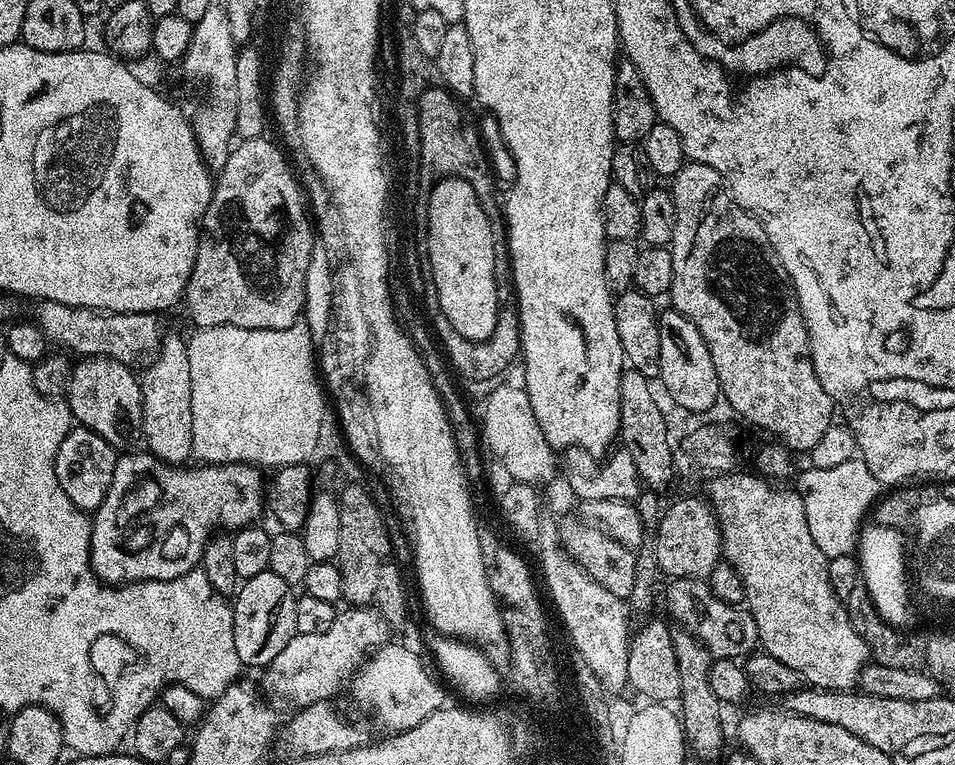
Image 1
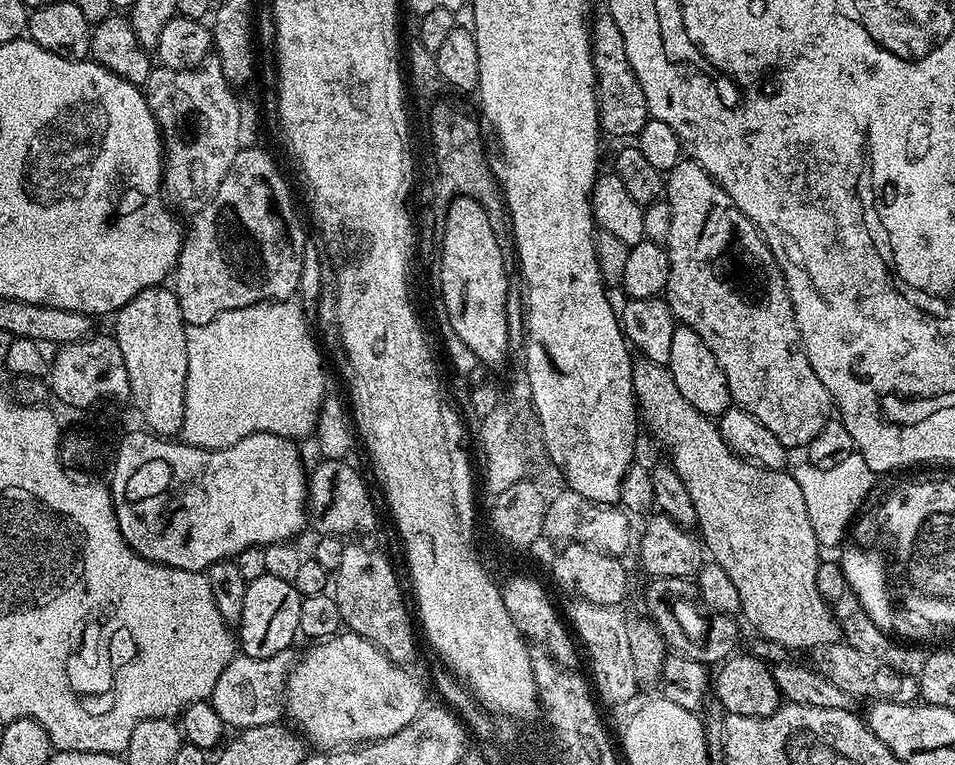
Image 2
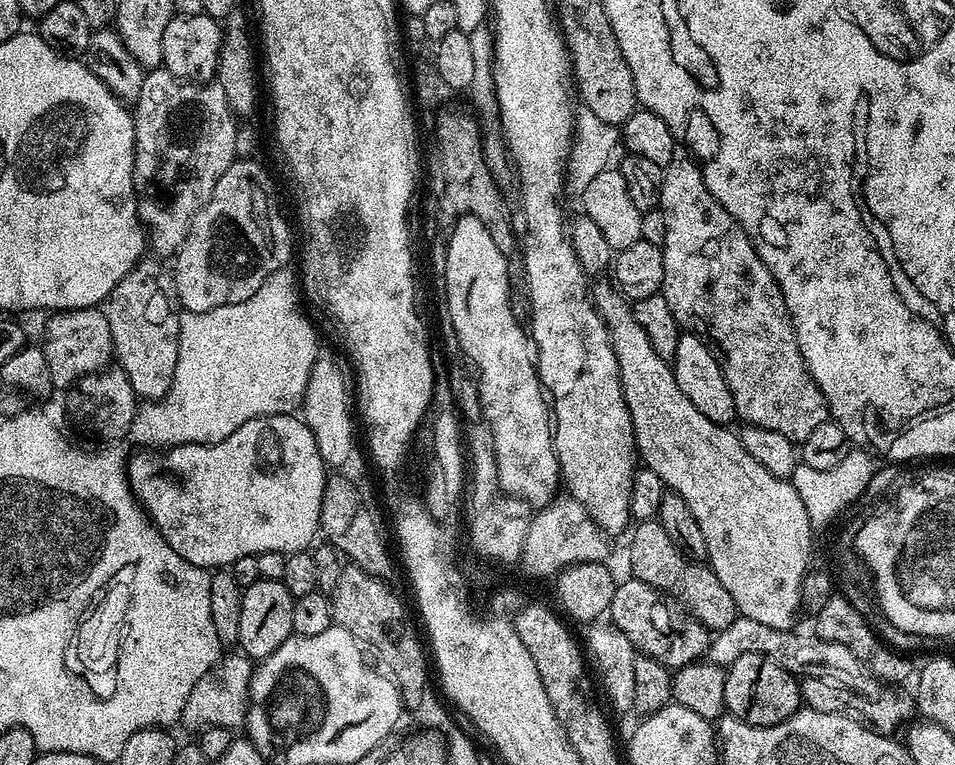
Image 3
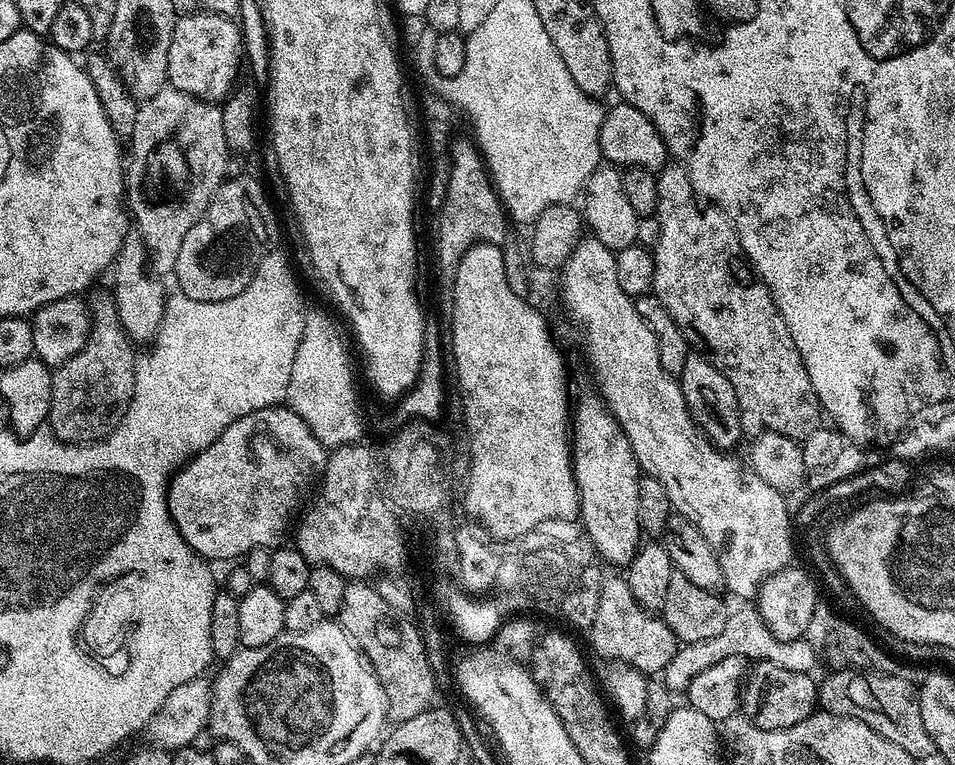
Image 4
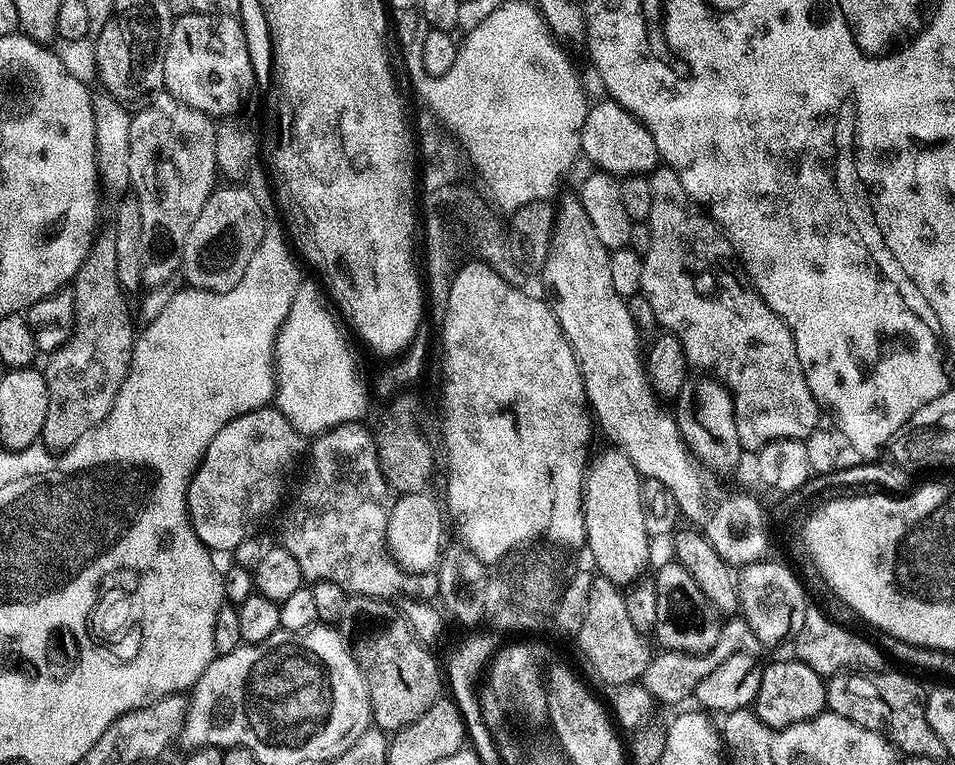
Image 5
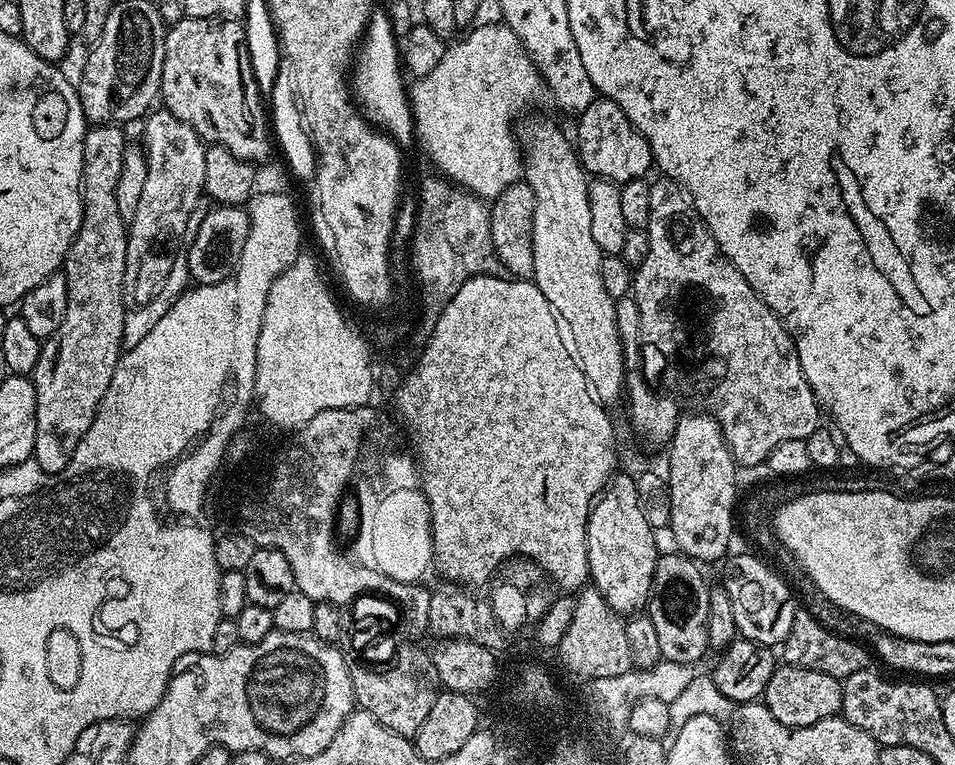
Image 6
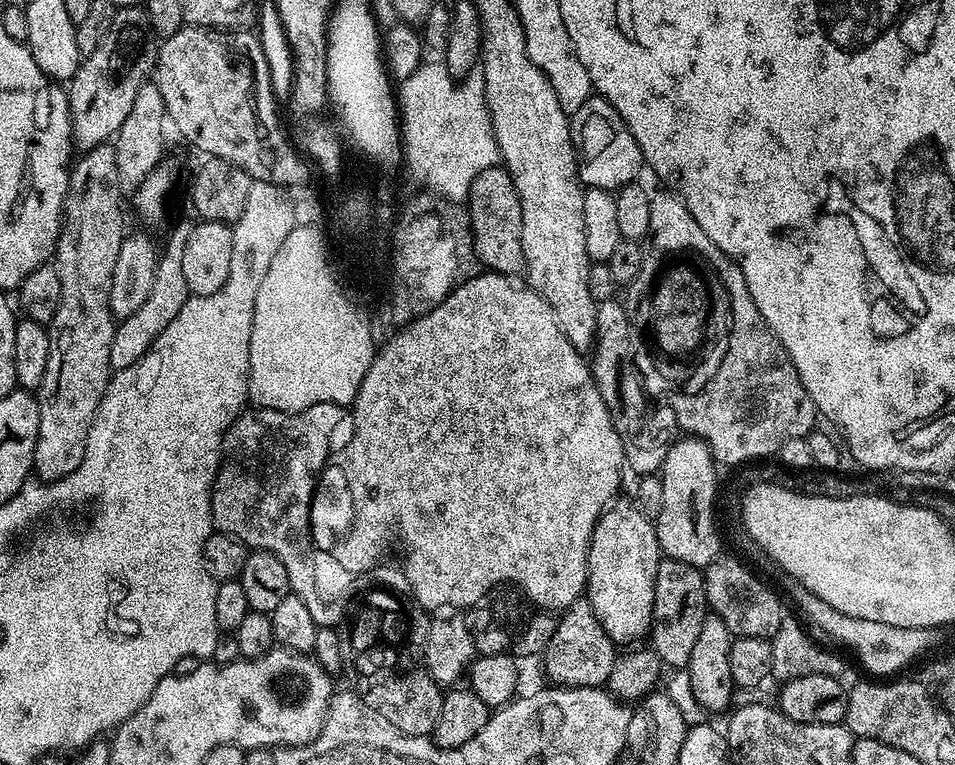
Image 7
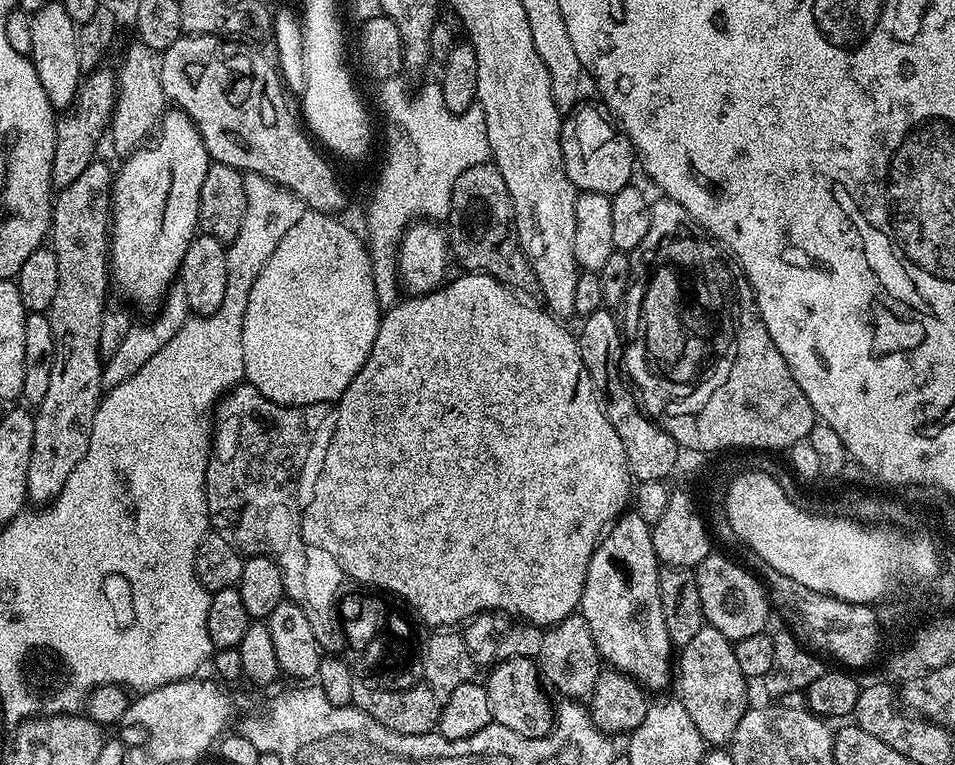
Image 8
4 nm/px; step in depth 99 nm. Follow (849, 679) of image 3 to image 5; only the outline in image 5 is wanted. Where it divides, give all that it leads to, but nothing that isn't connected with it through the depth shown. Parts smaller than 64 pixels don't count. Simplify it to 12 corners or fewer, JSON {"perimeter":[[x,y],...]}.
{"perimeter":[[743,618],[720,625],[708,652],[657,651],[642,683],[680,704],[730,654],[762,645]]}

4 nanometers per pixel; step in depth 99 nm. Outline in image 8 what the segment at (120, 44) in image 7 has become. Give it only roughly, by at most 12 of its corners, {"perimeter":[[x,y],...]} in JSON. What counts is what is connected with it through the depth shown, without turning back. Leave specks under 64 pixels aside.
{"perimeter":[[116,72],[81,79],[57,119],[52,187],[97,159],[116,109]]}

